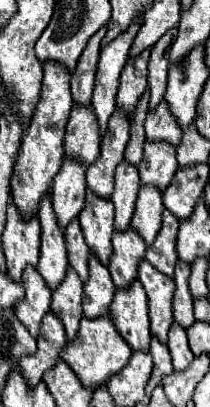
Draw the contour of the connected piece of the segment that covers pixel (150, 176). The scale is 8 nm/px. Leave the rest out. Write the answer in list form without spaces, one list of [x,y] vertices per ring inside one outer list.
[[[149,141],[145,143],[143,161],[139,163],[139,177],[143,187],[151,185],[163,193],[167,185],[171,185],[177,169],[179,165],[177,165],[175,149],[171,149],[171,145],[149,143]]]

